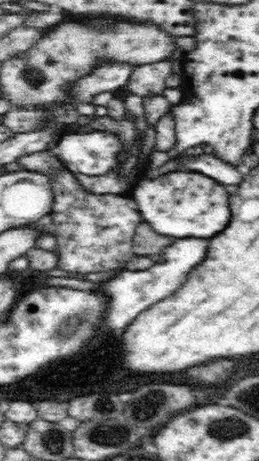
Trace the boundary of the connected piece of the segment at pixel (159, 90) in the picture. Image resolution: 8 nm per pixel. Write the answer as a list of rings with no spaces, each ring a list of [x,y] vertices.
[[[172,62],[142,64],[127,82],[127,94],[139,98],[165,96],[165,78],[172,73]]]

